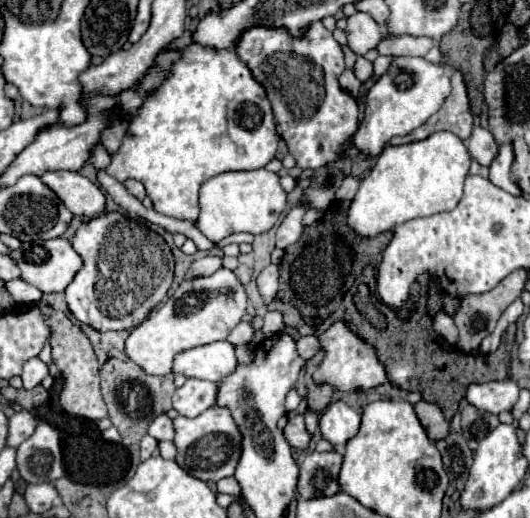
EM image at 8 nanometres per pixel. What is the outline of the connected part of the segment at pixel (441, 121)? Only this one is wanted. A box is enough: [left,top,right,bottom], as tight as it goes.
[391,71,473,145]

